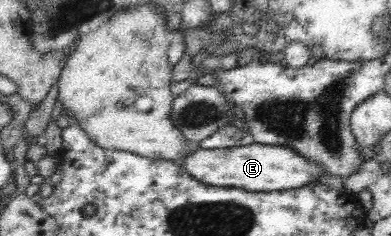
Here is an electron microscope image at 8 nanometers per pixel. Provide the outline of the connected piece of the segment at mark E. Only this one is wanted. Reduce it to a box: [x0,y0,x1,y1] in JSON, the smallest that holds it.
[178,142,322,192]

